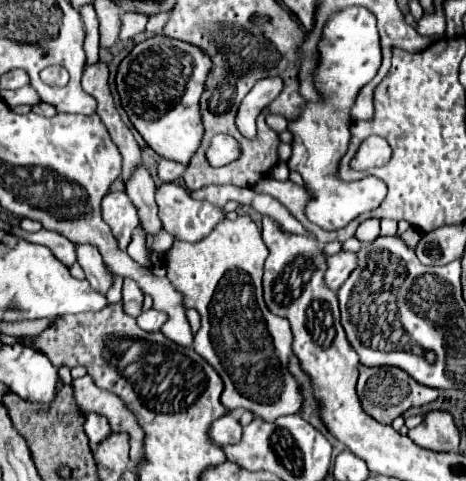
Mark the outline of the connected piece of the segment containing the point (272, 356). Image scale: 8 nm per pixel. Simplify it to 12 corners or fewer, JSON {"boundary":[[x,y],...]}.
{"boundary":[[248,215],[174,241],[166,277],[222,403],[302,409],[290,323],[266,309],[268,247]]}

